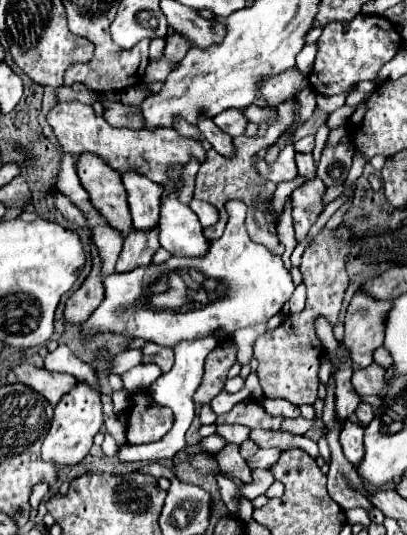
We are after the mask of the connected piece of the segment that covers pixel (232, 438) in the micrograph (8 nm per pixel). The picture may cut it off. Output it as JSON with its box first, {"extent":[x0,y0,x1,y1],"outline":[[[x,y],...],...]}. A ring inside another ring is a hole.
{"extent":[215,425,249,445],"outline":[[[219,425],[215,433],[223,437],[227,443],[235,443],[235,445],[241,445],[249,437],[249,429],[241,425]]]}

